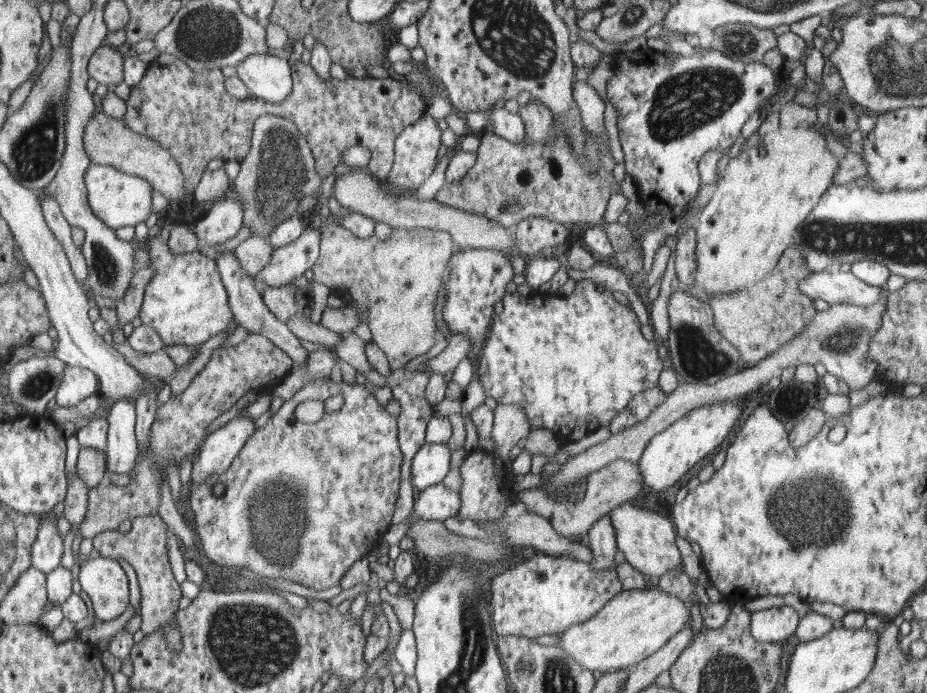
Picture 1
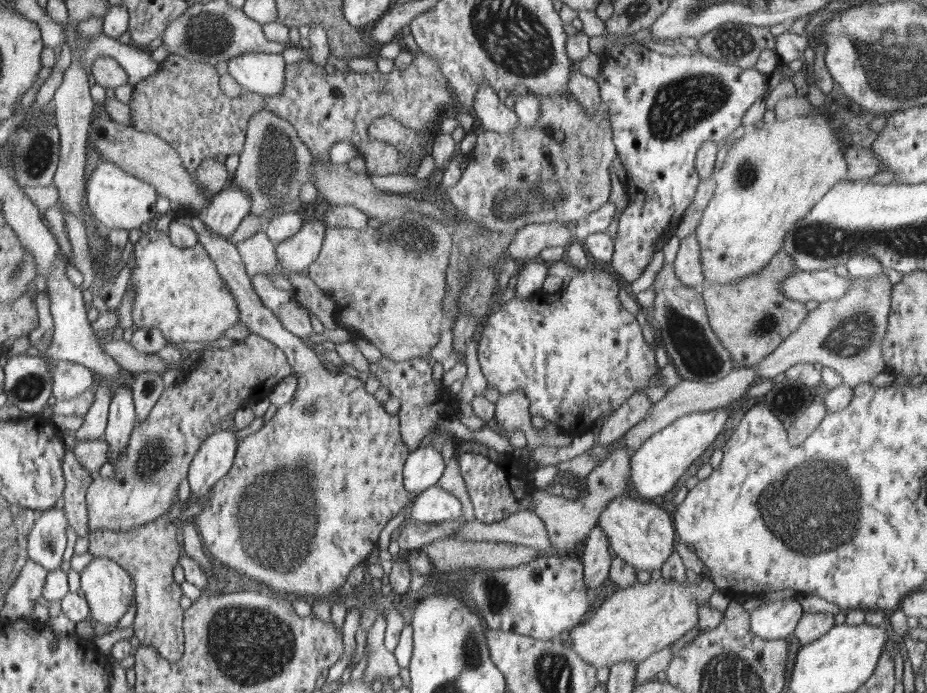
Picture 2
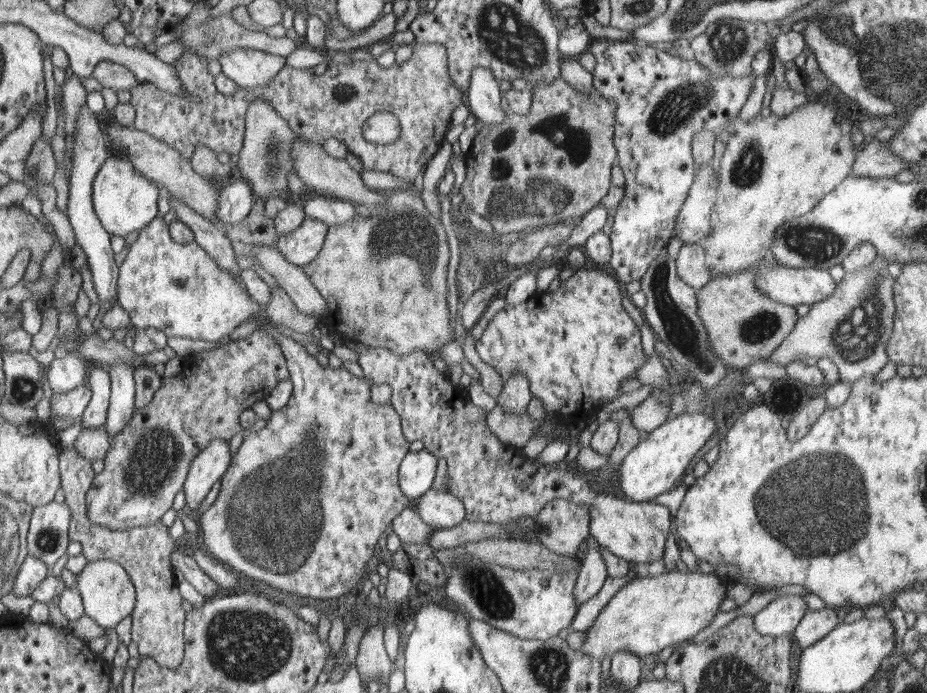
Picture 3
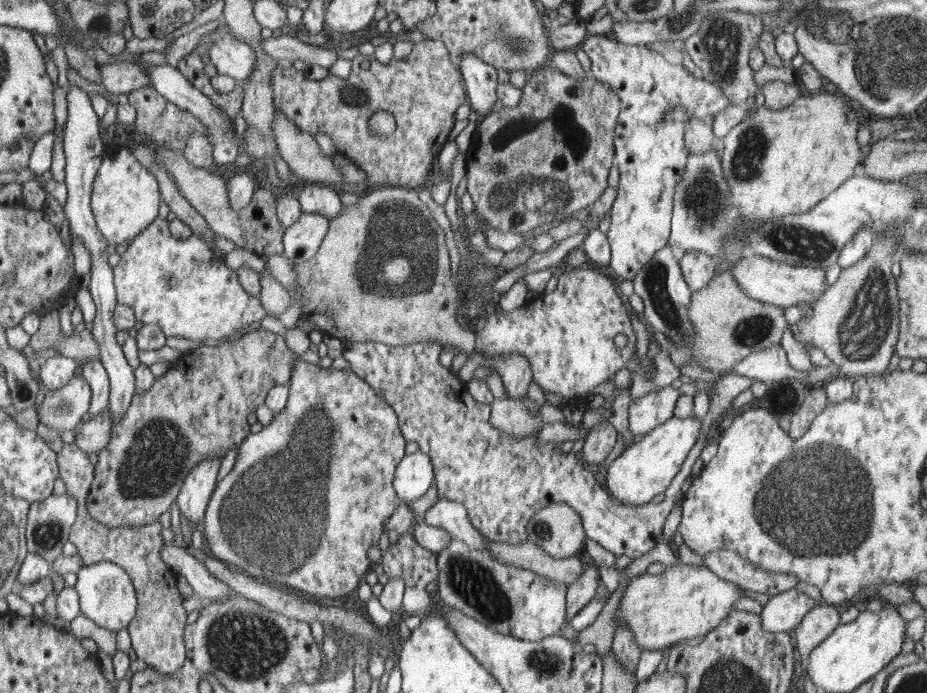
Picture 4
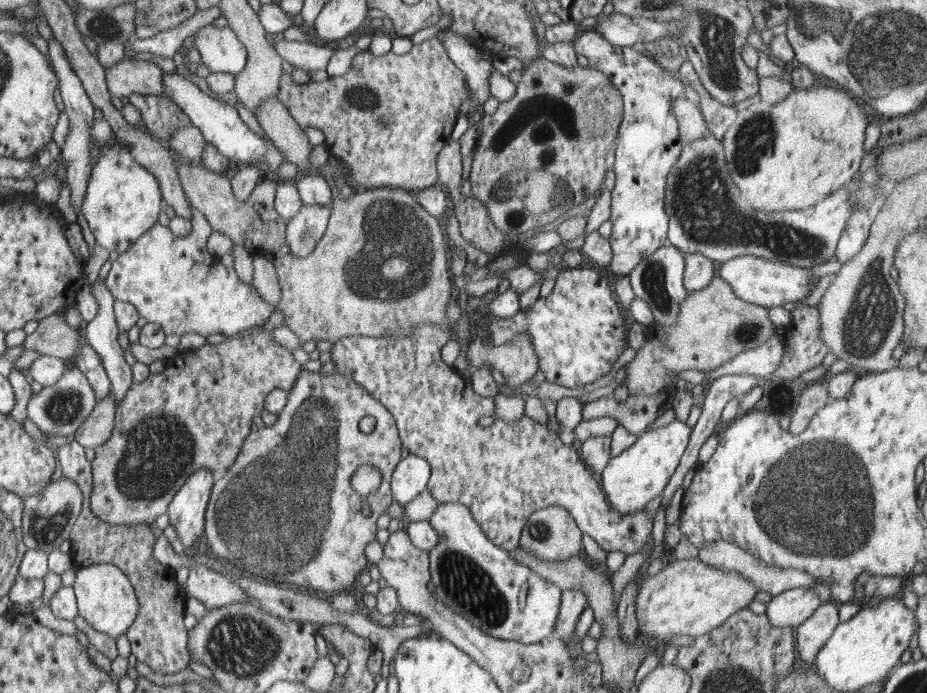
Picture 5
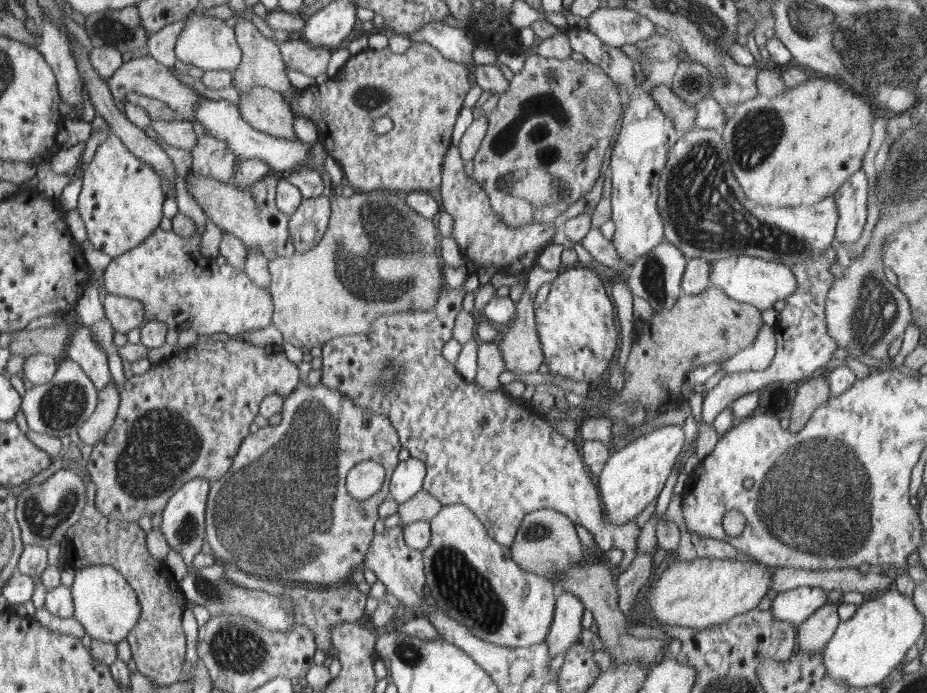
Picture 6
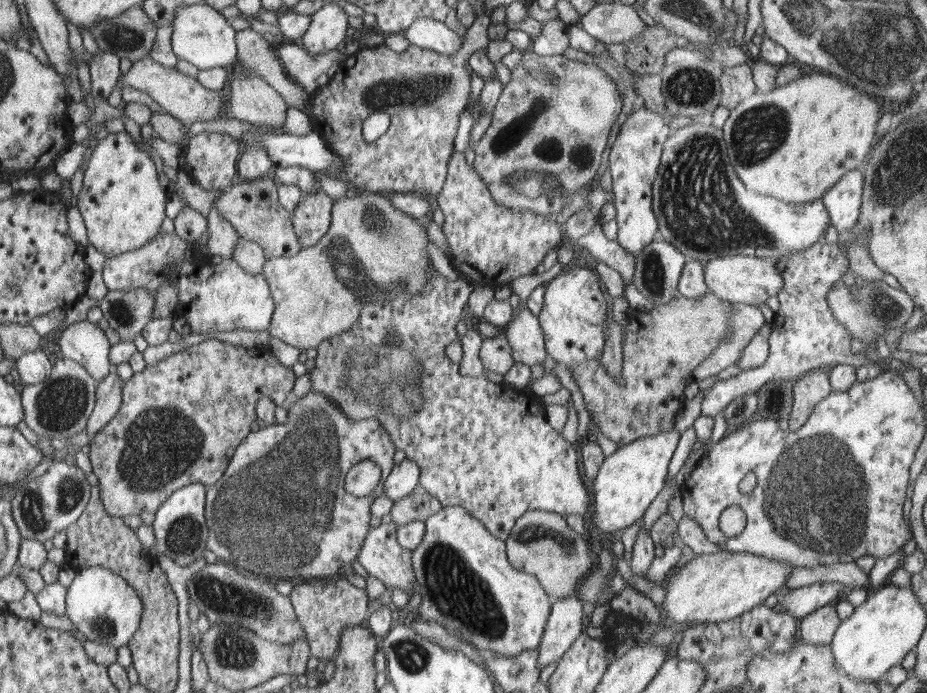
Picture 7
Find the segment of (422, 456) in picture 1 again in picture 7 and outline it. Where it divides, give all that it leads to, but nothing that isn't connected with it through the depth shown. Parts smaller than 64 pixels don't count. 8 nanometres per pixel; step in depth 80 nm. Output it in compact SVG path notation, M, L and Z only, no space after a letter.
M405 459L392 468L388 479L382 484L382 495L390 498L394 503L402 501L412 494L419 485L422 471L416 462Z

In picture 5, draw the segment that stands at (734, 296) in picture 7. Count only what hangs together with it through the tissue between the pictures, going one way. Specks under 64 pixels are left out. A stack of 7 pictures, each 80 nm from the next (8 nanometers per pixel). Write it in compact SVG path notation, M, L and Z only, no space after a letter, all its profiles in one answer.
M740 255L736 258L717 264L718 275L724 279L732 290L746 302L755 305L774 308L787 302L796 302L811 293L811 276L821 278L826 274L837 273L842 268L842 263L836 258L824 264L816 265L810 269L793 267L783 262L772 262L767 258L752 255Z

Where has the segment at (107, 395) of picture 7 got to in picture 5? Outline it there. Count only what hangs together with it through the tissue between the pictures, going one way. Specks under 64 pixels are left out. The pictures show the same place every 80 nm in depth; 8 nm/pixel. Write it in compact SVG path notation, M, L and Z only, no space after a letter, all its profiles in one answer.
M111 394L96 404L86 421L76 430L75 440L84 448L96 449L111 438L118 403Z

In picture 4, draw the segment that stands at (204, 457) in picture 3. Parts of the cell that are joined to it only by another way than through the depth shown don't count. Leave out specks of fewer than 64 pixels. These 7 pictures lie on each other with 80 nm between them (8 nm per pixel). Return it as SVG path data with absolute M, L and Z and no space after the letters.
M203 460L186 475L175 503L180 507L182 524L187 532L194 526L202 526L204 510L207 510L206 506L211 502L222 460Z

